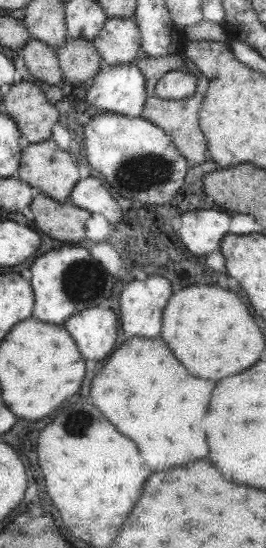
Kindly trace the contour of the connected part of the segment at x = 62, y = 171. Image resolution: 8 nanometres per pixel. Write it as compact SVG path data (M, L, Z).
M52 139L28 145L21 151L16 178L26 182L35 192L40 192L56 202L64 203L76 181L78 181L78 167L73 155L69 151L60 150Z

